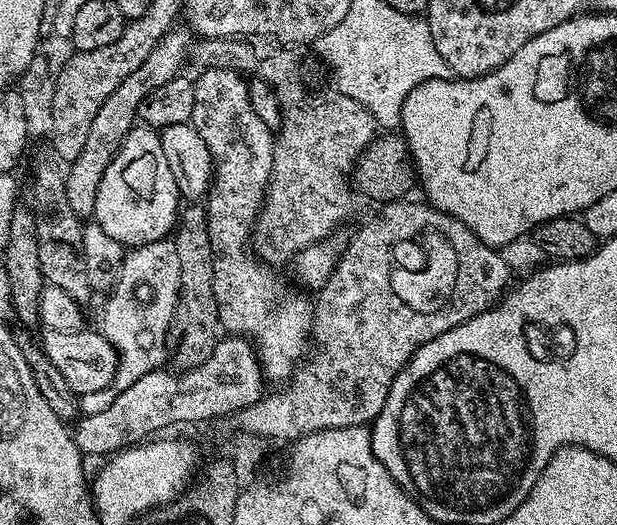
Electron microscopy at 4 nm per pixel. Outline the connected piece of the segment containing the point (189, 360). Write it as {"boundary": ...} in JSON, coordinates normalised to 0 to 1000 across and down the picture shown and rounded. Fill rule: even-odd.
{"boundary":[[[308,385],[288,406],[288,425],[279,444],[285,469],[285,493],[292,499],[292,545],[285,590],[279,598],[276,627],[269,638],[269,667],[274,691],[297,705],[324,697],[342,680],[357,646],[353,577],[344,552],[347,493],[344,461],[337,453],[334,400],[326,387]]]}

